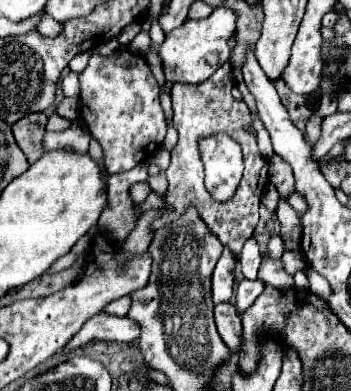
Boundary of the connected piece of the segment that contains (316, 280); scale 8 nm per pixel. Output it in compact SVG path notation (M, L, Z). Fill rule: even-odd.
M308 266L307 268L310 291L327 302L332 294L328 281L323 276L319 275L314 269L311 269L311 267Z

